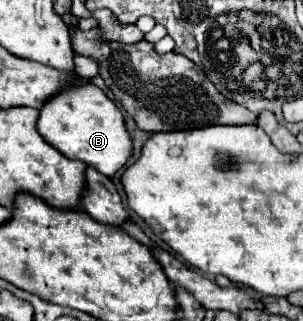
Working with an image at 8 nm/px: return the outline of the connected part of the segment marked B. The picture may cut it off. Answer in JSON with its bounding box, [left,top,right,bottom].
[37,77,133,177]

